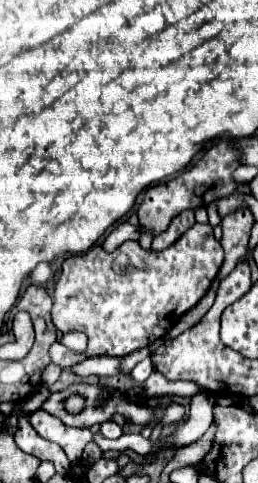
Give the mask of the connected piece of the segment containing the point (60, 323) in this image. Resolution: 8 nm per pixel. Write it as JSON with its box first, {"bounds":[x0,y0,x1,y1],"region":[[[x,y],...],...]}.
{"bounds":[51,224,223,368],"region":[[[195,224],[193,228],[189,228],[173,246],[169,246],[167,250],[163,250],[163,252],[153,252],[153,250],[143,250],[141,246],[139,246],[139,242],[133,242],[133,240],[127,240],[127,242],[123,242],[115,252],[105,253],[101,246],[93,246],[92,249],[87,251],[84,254],[75,254],[75,256],[69,256],[65,262],[63,262],[63,272],[61,272],[61,278],[57,280],[57,284],[55,284],[55,290],[53,290],[53,308],[51,308],[51,320],[53,320],[53,324],[55,324],[55,328],[57,330],[61,330],[61,332],[73,332],[73,330],[79,330],[79,332],[85,332],[87,334],[87,338],[89,338],[89,342],[87,342],[87,350],[85,352],[81,352],[81,354],[77,354],[77,352],[53,352],[53,362],[55,364],[59,364],[59,366],[63,366],[63,368],[67,368],[67,366],[73,366],[73,364],[77,364],[77,362],[83,362],[83,360],[87,360],[87,358],[91,358],[91,356],[117,356],[117,358],[123,358],[123,356],[127,356],[127,354],[131,354],[131,352],[135,352],[135,350],[139,350],[139,348],[145,348],[145,346],[149,346],[149,344],[153,344],[155,340],[159,340],[161,336],[165,336],[169,330],[171,330],[171,326],[187,312],[187,310],[191,310],[203,296],[205,296],[205,292],[209,290],[209,286],[211,286],[211,282],[215,280],[215,276],[217,276],[217,272],[219,272],[219,268],[221,268],[221,264],[223,264],[223,248],[221,248],[221,244],[215,240],[215,236],[213,236],[213,228],[209,226],[209,224]]]}

